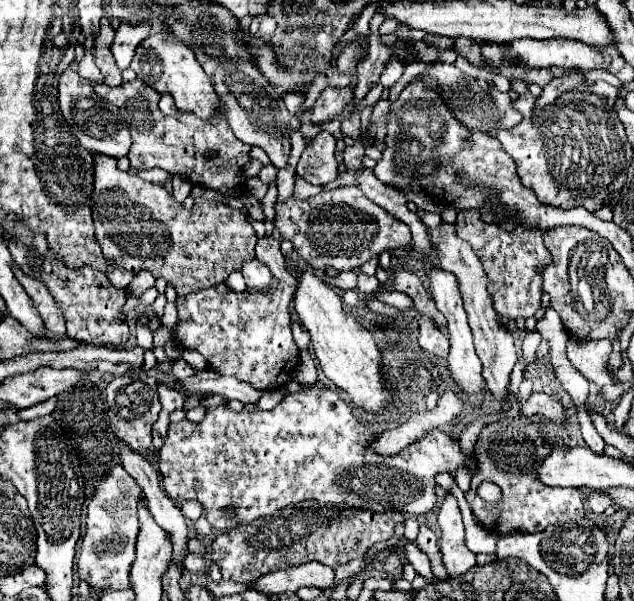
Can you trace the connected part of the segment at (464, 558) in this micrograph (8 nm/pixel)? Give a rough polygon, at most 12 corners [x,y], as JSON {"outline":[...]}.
{"outline":[[446,493],[438,511],[440,553],[452,579],[476,565],[466,547],[456,497]]}

